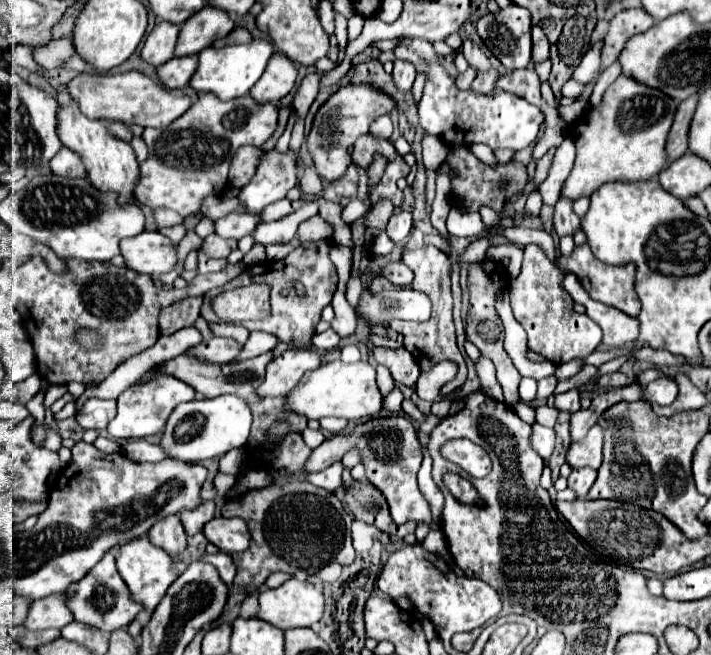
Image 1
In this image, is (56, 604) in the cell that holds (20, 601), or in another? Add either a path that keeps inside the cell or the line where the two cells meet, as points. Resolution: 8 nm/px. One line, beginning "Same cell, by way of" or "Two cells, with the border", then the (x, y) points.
Two cells, with the border (23, 623), (24, 620), (27, 620), (28, 612), (30, 611), (30, 606), (32, 605), (32, 602)

